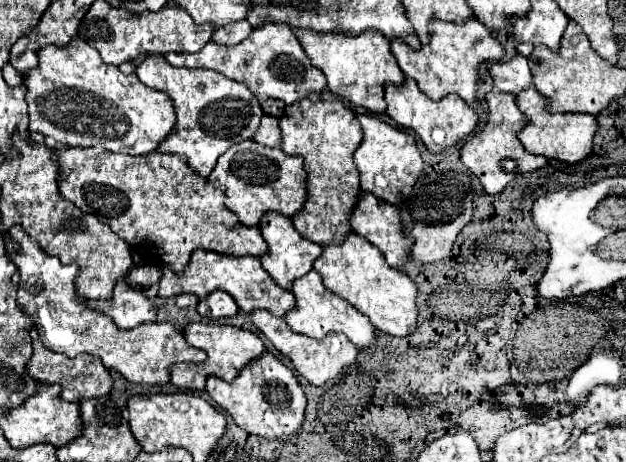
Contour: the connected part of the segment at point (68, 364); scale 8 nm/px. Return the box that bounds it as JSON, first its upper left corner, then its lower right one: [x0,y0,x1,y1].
[28,329,112,399]

